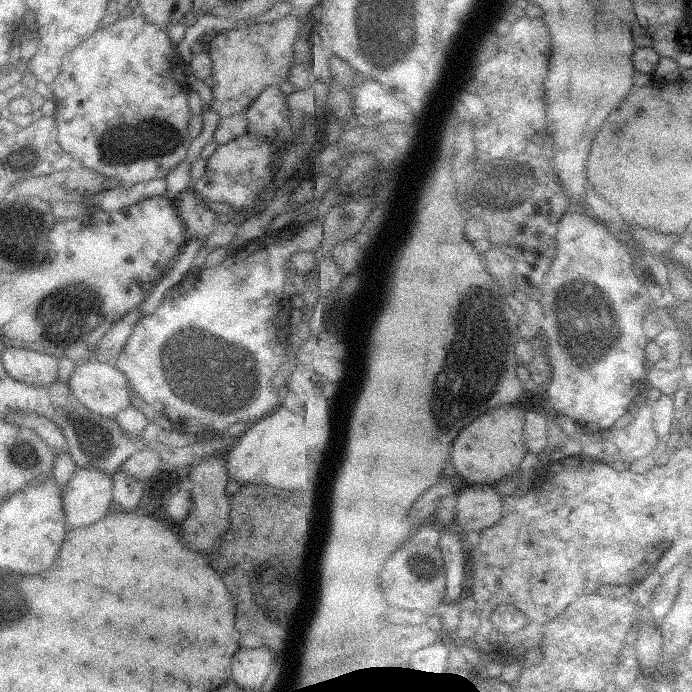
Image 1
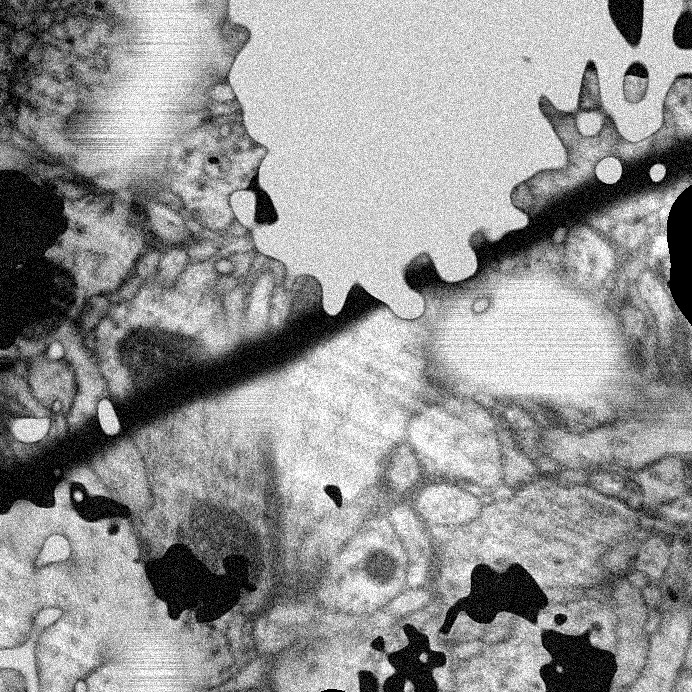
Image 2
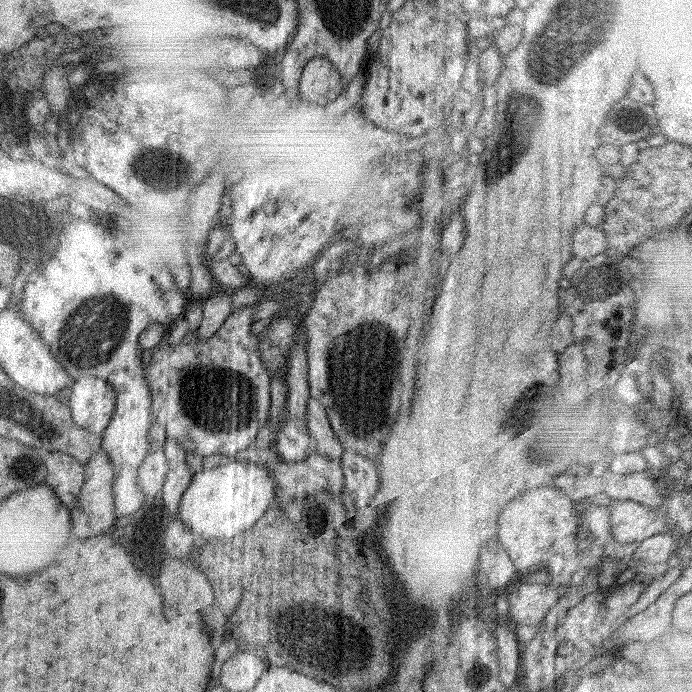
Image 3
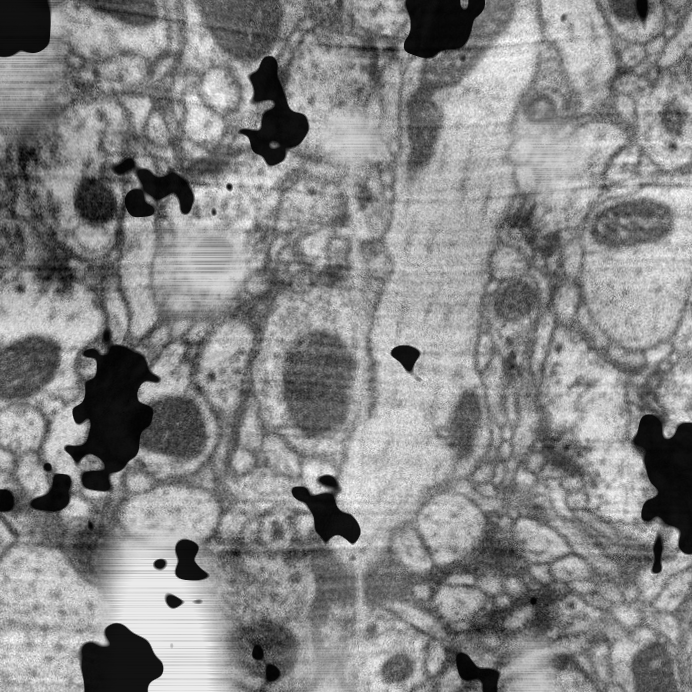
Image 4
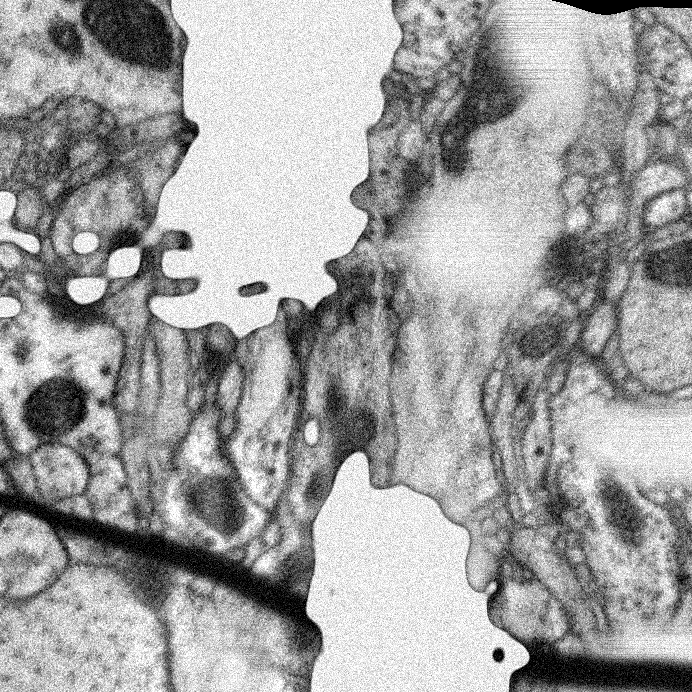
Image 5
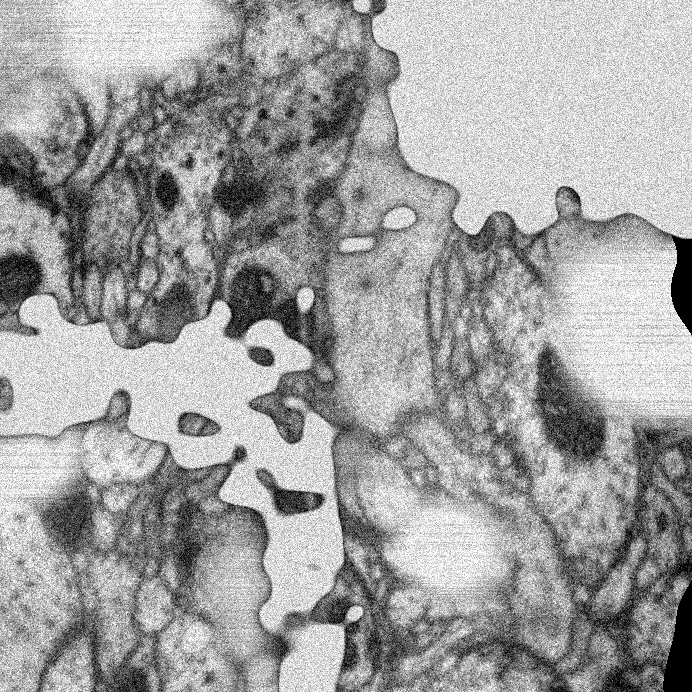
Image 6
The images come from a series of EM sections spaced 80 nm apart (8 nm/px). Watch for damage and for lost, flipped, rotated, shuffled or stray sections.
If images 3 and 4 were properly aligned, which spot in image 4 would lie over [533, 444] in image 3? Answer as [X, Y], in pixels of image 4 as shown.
[447, 459]

